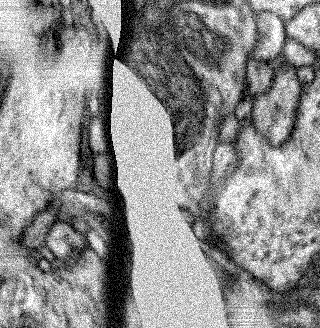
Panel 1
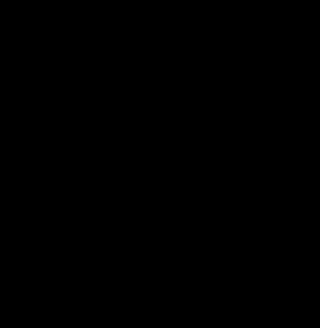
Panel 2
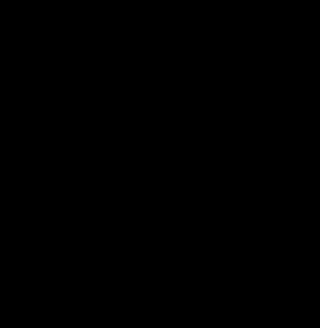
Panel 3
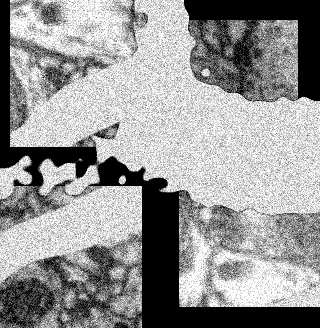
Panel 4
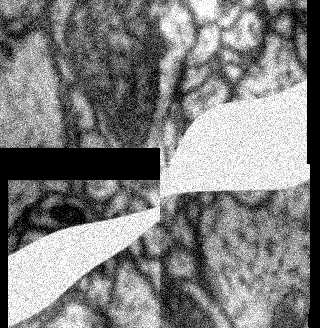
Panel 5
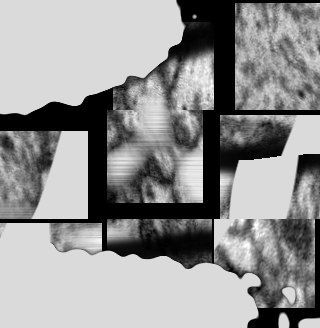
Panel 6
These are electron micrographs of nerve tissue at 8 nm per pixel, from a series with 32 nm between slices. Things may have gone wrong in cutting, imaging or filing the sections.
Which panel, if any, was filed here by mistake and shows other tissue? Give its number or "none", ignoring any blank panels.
4

